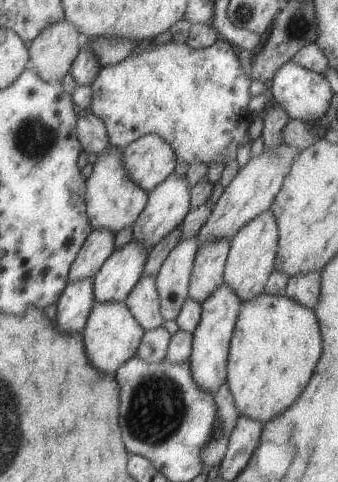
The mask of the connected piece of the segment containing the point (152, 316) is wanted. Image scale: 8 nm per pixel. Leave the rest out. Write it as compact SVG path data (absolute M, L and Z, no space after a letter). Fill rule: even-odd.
M141 276L125 297L124 303L144 332L163 324L154 276Z

